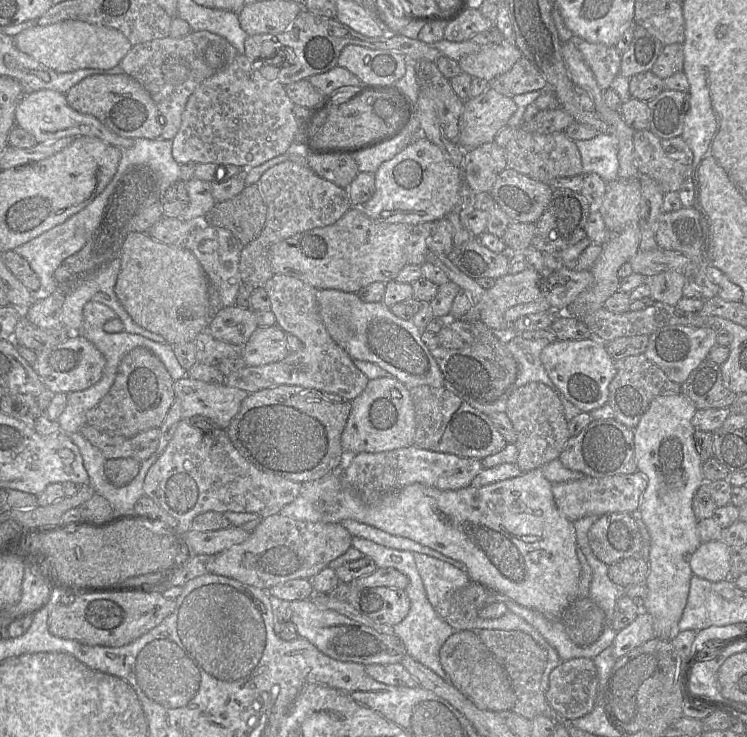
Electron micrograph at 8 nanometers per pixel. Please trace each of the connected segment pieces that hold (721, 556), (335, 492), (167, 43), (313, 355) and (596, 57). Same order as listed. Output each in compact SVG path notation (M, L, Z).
M722 540L702 542L690 556L693 575L711 582L729 578L731 568L731 550Z
M541 468L486 486L469 485L459 490L444 491L415 483L387 494L374 505L366 504L348 488L342 489L341 469L334 469L320 479L301 484L297 498L285 505L280 515L301 521L331 524L353 519L389 534L411 539L464 563L472 582L482 584L549 619L561 620L563 612L578 598L581 566L576 553L575 529L573 522L559 512L552 484L544 477Z
M192 31L180 39L169 36L135 45L119 66L125 74L144 87L156 104L161 120L163 118L164 121L160 138L173 140L181 127L187 101L197 86L227 69L237 55L237 49L225 38L209 31Z
M275 274L263 286L271 301L271 310L276 317L276 326L287 334L296 336L302 342L302 348L294 353L289 353L283 360L263 366L246 366L228 376L225 384L242 389L249 394L257 391L278 387L280 385L302 386L315 389L323 393L331 393L341 397L344 401L353 401L366 388L369 379L355 365L349 354L342 349L328 334L319 314L319 306L316 299L318 289L297 279L283 274Z
M573 35L569 41L583 54L601 90L606 91L610 88L611 83L620 73L621 53L616 47L588 42L576 35Z

